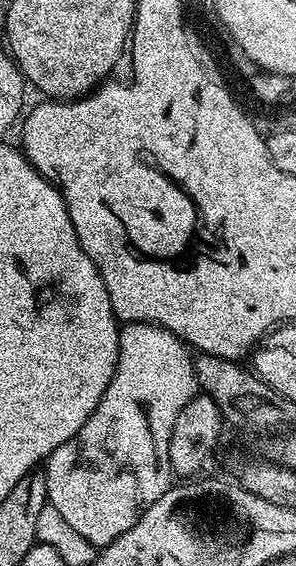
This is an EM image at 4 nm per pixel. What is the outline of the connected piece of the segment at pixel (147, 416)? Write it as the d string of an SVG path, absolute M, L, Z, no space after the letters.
M129 322L120 329L119 332L119 359L117 360L117 368L113 372L113 380L109 380L109 388L105 388L105 396L101 396L101 404L97 404L97 408L93 412L93 416L89 416L89 420L85 420L85 428L81 428L81 432L73 440L69 440L65 444L61 444L61 448L57 448L50 456L48 456L46 465L50 466L155 466L153 470L50 470L46 469L46 490L48 503L53 504L57 511L65 517L65 521L81 534L89 544L96 548L102 548L109 545L122 532L127 532L147 510L149 504L153 504L154 500L160 498L171 486L163 482L163 474L172 474L171 465L169 464L169 440L173 436L173 424L177 420L177 415L181 413L181 408L185 408L185 404L189 404L189 400L194 398L197 393L197 383L195 380L195 363L193 354L190 349L182 342L173 332L169 332L165 328L155 325L154 322Z

